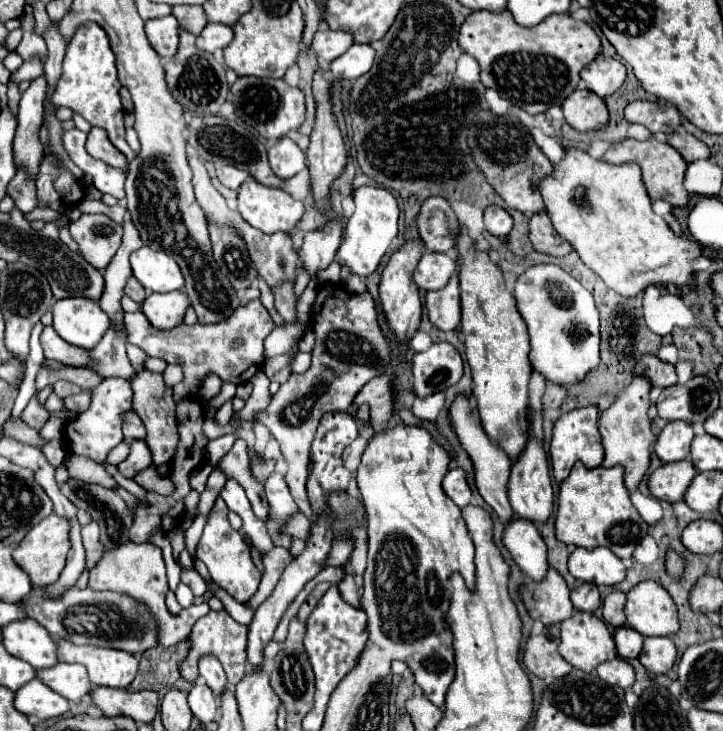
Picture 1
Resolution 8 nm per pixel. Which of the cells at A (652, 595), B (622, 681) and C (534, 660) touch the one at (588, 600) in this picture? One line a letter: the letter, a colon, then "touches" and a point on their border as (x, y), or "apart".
A: apart
B: apart
C: apart

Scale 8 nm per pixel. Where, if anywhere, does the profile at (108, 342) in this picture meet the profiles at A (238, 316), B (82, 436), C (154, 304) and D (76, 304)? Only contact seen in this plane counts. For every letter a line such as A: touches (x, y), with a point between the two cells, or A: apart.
A: touches (126, 333)
B: touches (117, 376)
C: apart
D: touches (101, 337)

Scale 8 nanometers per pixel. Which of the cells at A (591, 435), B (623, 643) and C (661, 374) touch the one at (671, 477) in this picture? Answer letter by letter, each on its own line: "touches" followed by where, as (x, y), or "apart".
A: apart
B: apart
C: apart

